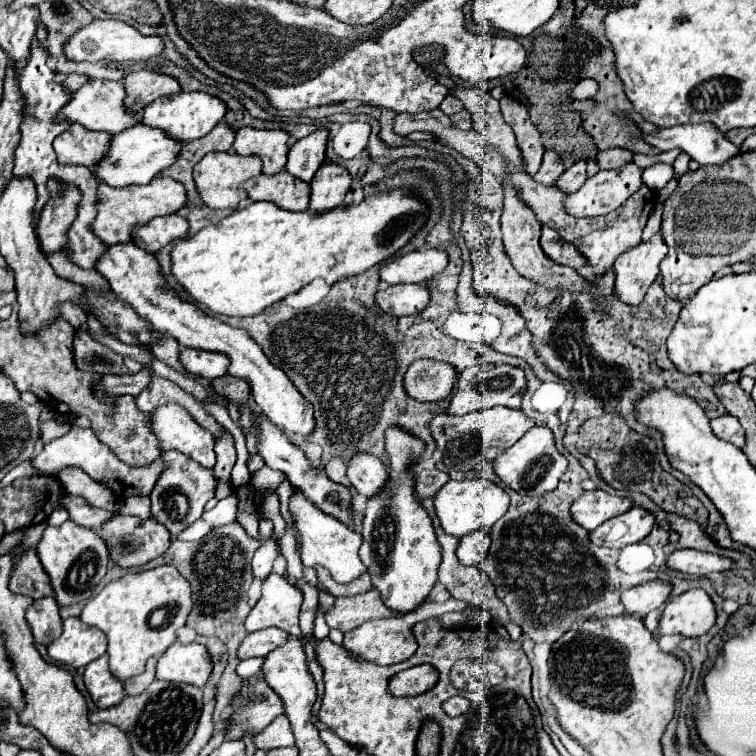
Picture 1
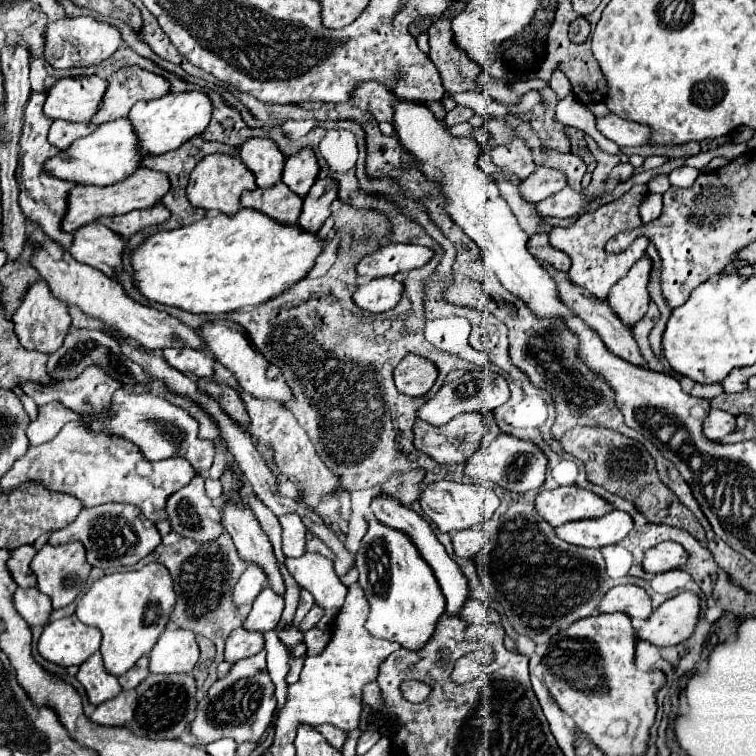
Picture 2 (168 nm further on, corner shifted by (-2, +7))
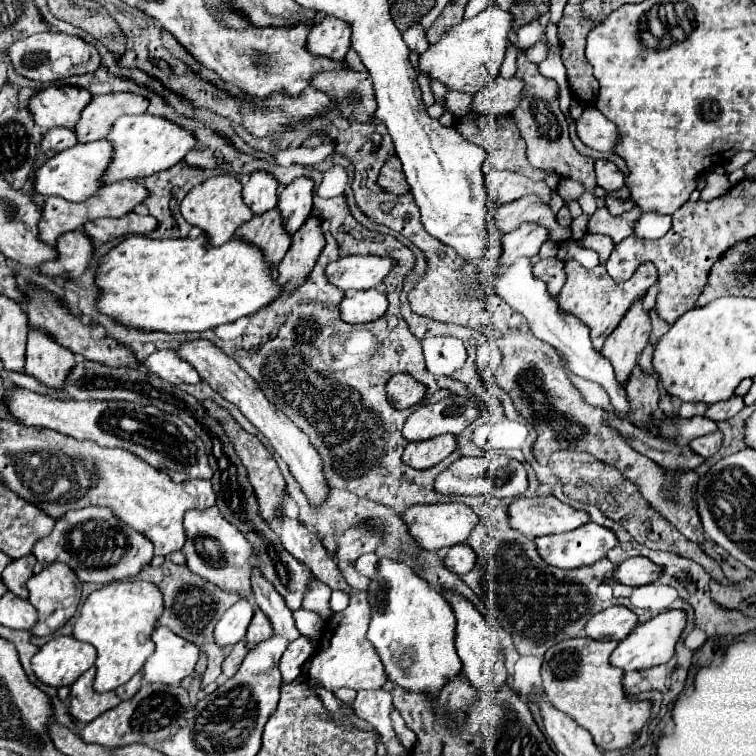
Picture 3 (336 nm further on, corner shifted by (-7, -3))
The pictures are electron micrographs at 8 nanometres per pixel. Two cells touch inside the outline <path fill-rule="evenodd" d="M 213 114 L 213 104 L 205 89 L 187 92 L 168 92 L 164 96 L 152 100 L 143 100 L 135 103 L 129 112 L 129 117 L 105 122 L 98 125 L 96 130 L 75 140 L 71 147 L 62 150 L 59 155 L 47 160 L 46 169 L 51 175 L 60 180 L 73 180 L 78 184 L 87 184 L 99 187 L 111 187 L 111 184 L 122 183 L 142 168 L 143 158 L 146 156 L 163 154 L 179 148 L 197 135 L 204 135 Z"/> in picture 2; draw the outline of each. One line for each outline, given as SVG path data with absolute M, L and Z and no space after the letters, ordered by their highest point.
M205 89L168 92L152 100L135 103L129 112L131 124L138 132L141 152L146 156L163 154L179 148L197 135L204 135L213 114L213 104Z
M124 117L100 124L93 133L75 140L67 150L47 160L46 169L60 180L111 187L111 184L122 183L142 168L143 158L146 154L141 152L138 132L135 132L131 119Z

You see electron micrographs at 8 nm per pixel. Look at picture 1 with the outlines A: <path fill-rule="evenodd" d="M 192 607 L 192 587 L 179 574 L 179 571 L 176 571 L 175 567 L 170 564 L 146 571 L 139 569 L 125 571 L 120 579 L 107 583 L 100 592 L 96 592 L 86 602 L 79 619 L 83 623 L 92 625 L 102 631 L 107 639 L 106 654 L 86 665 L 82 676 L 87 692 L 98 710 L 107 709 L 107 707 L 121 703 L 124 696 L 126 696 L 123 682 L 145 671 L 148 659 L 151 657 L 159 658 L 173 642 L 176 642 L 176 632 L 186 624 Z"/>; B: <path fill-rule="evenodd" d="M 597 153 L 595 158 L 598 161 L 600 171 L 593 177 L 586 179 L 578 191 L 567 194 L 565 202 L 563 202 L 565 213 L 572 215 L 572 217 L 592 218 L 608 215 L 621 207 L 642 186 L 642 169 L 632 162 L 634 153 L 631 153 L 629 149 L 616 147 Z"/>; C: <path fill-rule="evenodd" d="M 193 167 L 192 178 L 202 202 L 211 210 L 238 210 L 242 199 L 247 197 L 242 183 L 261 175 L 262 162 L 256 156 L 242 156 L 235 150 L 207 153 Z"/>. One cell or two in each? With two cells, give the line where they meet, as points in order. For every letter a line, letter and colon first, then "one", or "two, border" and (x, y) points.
A: two, border (107, 654), (109, 670), (122, 682)
B: two, border (631, 162), (629, 161), (617, 168), (600, 170)
C: one

